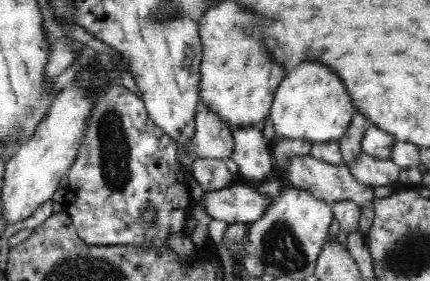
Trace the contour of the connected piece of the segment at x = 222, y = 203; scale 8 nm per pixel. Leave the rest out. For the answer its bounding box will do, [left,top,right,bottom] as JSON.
[198,184,274,224]

